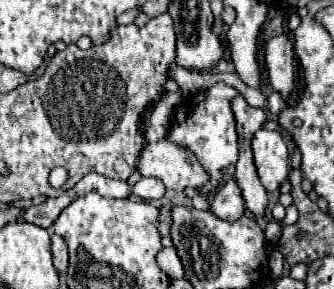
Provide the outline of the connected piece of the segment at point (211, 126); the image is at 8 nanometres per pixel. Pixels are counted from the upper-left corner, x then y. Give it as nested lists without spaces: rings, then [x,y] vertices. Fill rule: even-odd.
[[[223,82],[215,84],[213,88],[205,90],[203,94],[199,94],[201,98],[195,102],[191,102],[191,106],[181,106],[175,112],[175,122],[173,128],[169,132],[169,138],[191,150],[199,164],[209,172],[211,180],[201,188],[201,192],[211,192],[213,188],[217,188],[217,184],[221,182],[221,170],[233,162],[237,162],[237,132],[235,132],[235,120],[233,120],[233,112],[231,112],[231,100],[237,96],[239,92]]]

